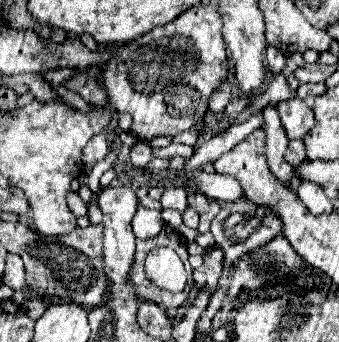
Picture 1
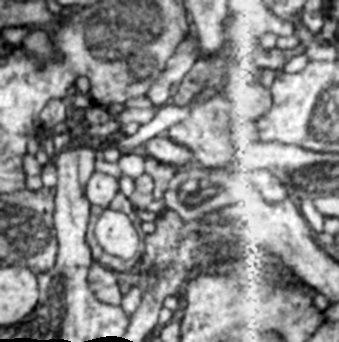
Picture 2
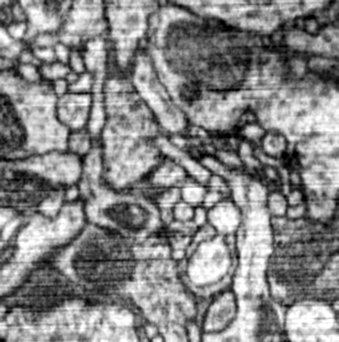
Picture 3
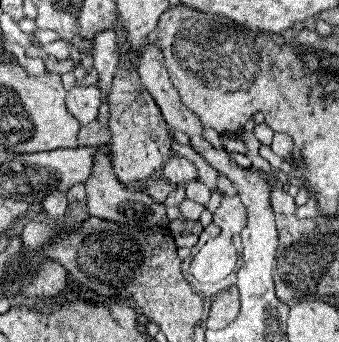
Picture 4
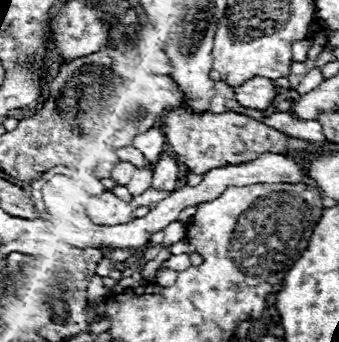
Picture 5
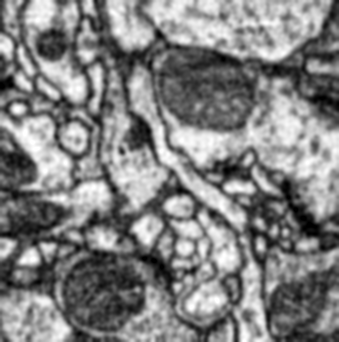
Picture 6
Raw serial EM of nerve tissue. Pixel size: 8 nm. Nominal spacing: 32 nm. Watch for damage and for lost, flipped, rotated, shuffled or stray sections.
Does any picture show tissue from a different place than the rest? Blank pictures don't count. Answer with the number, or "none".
none

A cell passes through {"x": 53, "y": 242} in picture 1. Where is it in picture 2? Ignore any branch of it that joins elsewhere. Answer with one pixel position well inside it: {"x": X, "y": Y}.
{"x": 18, "y": 228}

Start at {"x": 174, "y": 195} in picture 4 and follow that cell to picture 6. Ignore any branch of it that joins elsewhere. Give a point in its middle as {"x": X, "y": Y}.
{"x": 165, "y": 247}

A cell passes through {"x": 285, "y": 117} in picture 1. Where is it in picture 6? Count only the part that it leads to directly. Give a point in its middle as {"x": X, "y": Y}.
{"x": 73, "y": 136}

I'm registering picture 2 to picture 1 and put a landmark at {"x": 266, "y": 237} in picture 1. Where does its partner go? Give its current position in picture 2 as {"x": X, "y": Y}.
{"x": 221, "y": 206}

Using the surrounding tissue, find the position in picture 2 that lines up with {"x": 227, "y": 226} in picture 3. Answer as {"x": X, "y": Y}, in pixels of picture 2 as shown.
{"x": 99, "y": 198}

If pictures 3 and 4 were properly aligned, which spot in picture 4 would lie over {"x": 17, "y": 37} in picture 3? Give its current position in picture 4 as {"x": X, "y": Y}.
{"x": 27, "y": 31}

